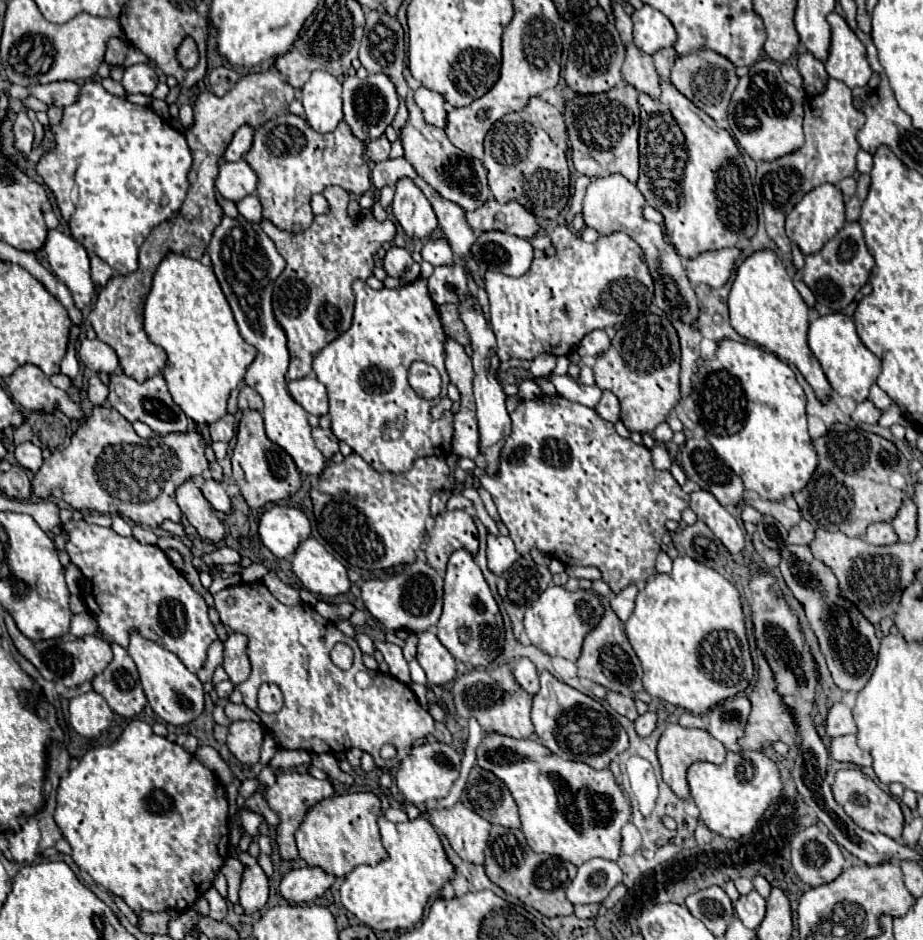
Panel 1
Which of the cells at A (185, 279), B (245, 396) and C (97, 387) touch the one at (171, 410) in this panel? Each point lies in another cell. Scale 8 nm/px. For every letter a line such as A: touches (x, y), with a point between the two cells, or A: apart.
A: touches (172, 396)
B: apart
C: touches (107, 394)

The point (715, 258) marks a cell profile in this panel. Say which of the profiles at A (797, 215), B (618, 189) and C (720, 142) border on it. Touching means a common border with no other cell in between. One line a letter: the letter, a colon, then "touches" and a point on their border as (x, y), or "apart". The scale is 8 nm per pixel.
A: apart
B: touches (685, 267)
C: touches (711, 250)

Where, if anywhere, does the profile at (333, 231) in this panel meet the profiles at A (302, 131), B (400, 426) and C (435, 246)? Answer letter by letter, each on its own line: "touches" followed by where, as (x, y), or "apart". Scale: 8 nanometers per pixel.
A: touches (288, 231)
B: touches (348, 326)
C: apart

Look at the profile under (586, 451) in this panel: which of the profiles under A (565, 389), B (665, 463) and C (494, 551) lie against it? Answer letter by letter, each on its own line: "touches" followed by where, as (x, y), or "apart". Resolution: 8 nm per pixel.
A: touches (575, 401)
B: touches (654, 466)
C: touches (514, 545)

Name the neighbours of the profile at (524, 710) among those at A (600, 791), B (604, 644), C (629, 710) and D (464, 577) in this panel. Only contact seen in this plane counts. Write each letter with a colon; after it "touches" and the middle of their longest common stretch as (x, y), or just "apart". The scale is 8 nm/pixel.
A: touches (507, 735)
B: apart
C: apart
D: touches (477, 666)

